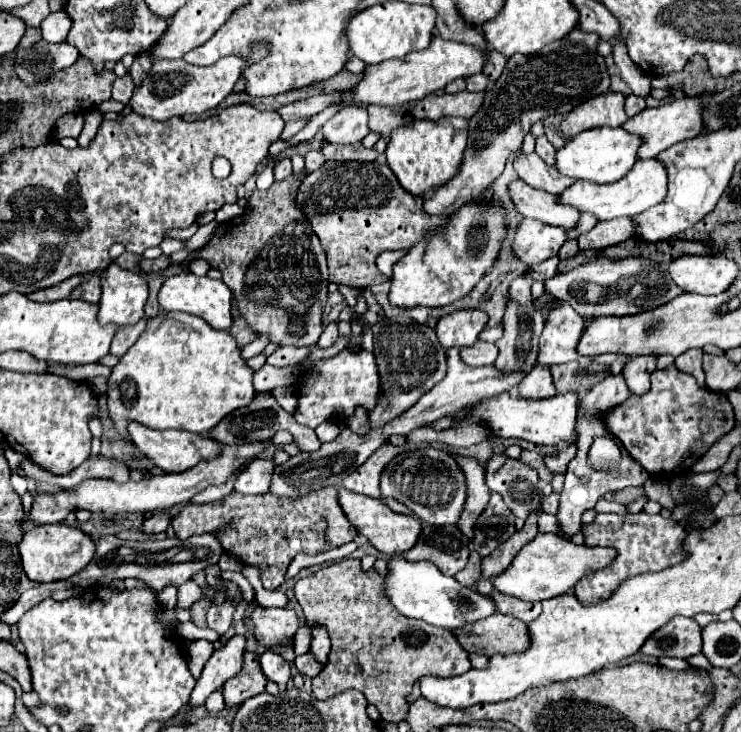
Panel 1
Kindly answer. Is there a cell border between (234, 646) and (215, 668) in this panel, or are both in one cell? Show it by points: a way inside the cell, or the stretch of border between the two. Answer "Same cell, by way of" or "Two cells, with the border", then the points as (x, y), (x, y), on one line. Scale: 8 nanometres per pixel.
Same cell, by way of (218, 666)

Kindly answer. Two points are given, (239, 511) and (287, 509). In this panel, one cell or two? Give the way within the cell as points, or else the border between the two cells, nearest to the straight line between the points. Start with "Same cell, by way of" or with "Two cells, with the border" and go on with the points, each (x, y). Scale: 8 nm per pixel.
Same cell, by way of (263, 513)

